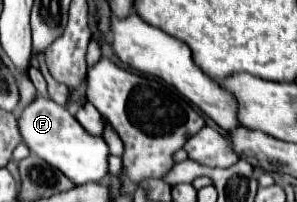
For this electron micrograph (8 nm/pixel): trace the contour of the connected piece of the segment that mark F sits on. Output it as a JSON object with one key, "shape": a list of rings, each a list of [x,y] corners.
{"shape":[[[36,95],[32,105],[26,105],[18,117],[18,129],[22,141],[30,149],[30,153],[38,155],[52,167],[60,169],[68,179],[76,185],[88,181],[102,181],[108,175],[108,145],[102,137],[94,137],[68,113],[66,107],[54,103],[50,97]]]}

